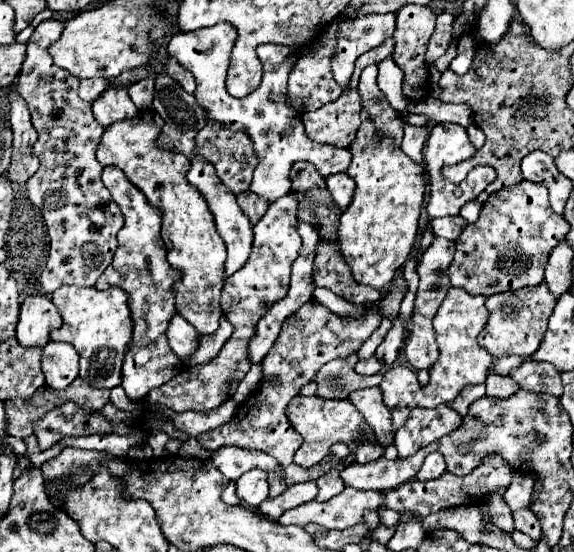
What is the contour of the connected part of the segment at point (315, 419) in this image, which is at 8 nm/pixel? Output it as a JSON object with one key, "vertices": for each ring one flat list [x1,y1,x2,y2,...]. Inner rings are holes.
{"vertices":[[296,396,290,400,286,408,286,416,294,430,304,438,302,446,294,454,294,464,302,468,310,468,318,464,334,444,338,442,362,442,368,440,372,444,378,444,372,428,362,420,360,412,354,408,350,400,326,400,320,396]]}

